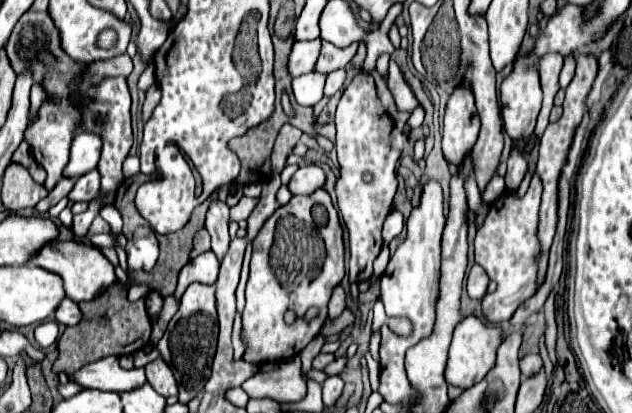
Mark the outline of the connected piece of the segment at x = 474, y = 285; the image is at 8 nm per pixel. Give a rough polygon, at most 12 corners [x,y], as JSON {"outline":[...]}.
{"outline":[[473,265],[467,277],[467,293],[481,299],[489,277],[481,265]]}

